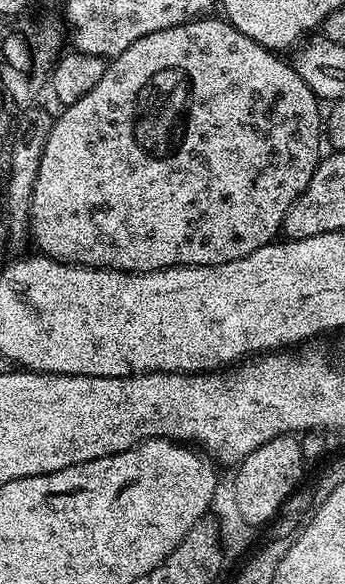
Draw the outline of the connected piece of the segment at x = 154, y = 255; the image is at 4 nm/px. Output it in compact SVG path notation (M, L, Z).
M203 16L193 22L164 28L160 32L152 32L148 36L136 40L136 44L124 48L124 52L117 54L107 65L104 76L100 76L100 84L96 84L96 88L92 88L92 92L88 92L88 96L83 96L80 100L76 100L76 104L65 107L61 111L62 115L53 119L50 135L46 137L46 143L44 144L44 156L40 156L40 176L36 176L36 188L32 192L32 208L30 209L32 242L34 238L35 244L38 245L35 247L46 257L55 258L57 262L68 262L71 266L96 266L99 270L129 270L135 274L143 274L149 270L166 270L169 266L215 266L216 264L224 264L248 256L279 237L288 208L308 188L308 184L318 167L320 155L323 153L324 110L323 107L322 110L318 107L321 106L320 100L314 95L312 88L308 88L308 84L304 84L304 80L300 80L300 76L287 59L286 62L282 59L285 57L279 56L275 51L264 48L260 44L256 44L256 40L244 36L244 32L237 30L231 22L225 21L221 17L218 17L219 19L214 17Z

